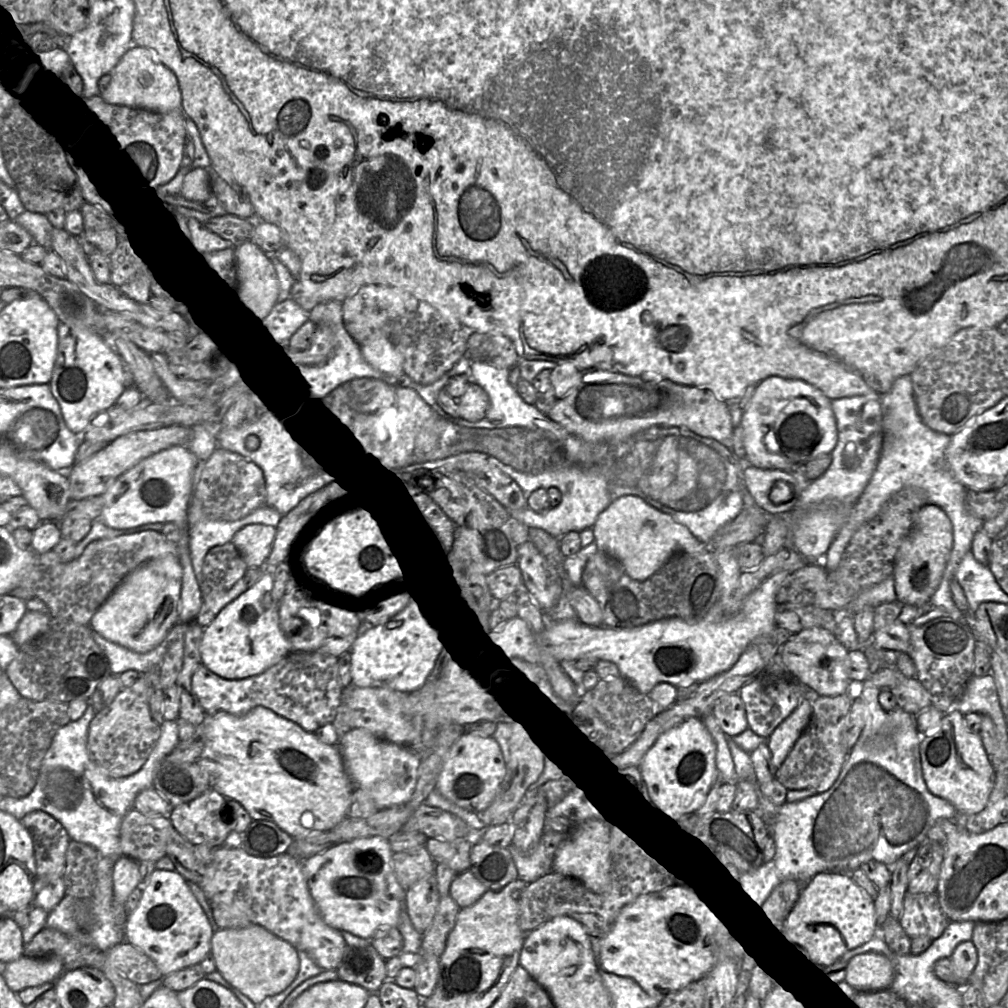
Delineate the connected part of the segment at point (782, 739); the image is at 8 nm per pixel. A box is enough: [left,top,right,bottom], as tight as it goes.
[766,699,812,768]

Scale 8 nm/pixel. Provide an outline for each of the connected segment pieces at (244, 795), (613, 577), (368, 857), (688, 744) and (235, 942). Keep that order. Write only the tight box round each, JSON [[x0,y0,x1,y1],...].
[[197,706,357,839],[582,549,720,629],[302,836,406,940],[640,718,719,817],[210,924,299,1002]]

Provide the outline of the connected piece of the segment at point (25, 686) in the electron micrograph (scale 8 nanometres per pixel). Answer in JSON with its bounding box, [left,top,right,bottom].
[6,619,112,704]

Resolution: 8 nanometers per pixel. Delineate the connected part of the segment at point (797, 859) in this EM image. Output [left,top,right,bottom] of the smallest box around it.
[739,677,959,907]

